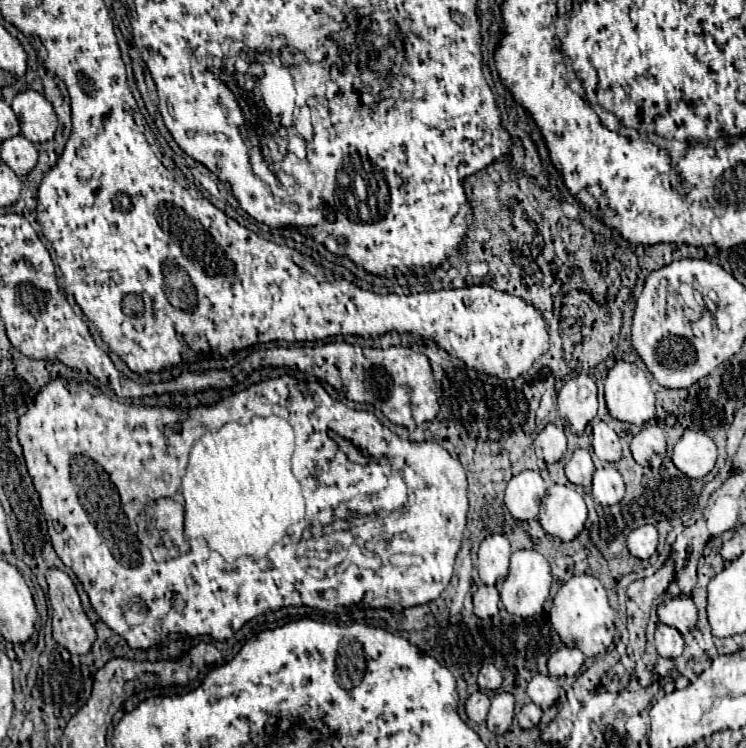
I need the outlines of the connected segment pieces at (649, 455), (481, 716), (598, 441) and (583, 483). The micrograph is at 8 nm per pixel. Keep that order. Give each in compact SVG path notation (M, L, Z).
M646 425L630 443L632 457L642 467L660 467L666 457L666 433L658 425Z
M480 691L470 695L468 701L466 701L466 715L474 723L484 723L486 715L488 715L488 709L490 709L490 699Z
M592 421L592 449L598 459L602 461L618 461L622 455L620 437L612 427L608 427L604 421Z
M576 449L572 453L572 457L566 461L564 469L566 469L566 477L568 477L570 483L580 485L584 489L590 489L594 463L592 463L592 457L590 457L588 449Z

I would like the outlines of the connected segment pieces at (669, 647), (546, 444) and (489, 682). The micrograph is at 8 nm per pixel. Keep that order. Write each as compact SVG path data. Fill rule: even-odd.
M658 623L656 627L656 641L654 641L658 653L662 657L668 657L668 659L676 659L682 655L682 649L684 649L684 639L680 635L678 629L674 627L668 627L664 623Z
M548 423L536 437L536 455L546 463L556 463L566 453L566 435L556 425Z
M484 665L484 667L480 669L480 673L478 673L478 685L480 685L482 691L484 691L484 689L496 691L496 689L502 685L502 675L500 675L500 671L498 671L494 665Z

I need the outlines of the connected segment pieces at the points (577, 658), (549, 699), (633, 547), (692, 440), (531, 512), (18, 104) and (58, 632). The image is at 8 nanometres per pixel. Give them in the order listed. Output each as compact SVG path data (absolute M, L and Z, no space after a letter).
M560 647L556 653L548 659L548 671L552 677L564 677L564 675L576 675L584 663L584 655L578 649Z
M536 673L536 675L532 677L532 681L528 683L526 693L528 693L528 697L532 699L532 703L536 703L538 707L542 707L542 709L546 711L546 709L552 707L552 705L556 703L556 699L558 699L558 685L556 685L556 681L554 681L552 677Z
M642 525L628 535L628 549L638 559L648 559L656 553L658 531L654 525Z
M686 431L674 445L672 461L690 479L702 479L716 465L716 445L704 431Z
M522 471L508 481L504 503L514 519L530 521L538 517L546 483L538 471Z
M22 91L12 101L12 111L20 121L22 135L32 143L42 143L54 137L58 117L46 95L38 91Z
M48 569L46 581L48 581L48 599L50 599L52 609L54 609L54 615L52 615L52 635L54 635L54 639L62 647L66 647L72 655L86 655L96 641L96 629L94 629L94 625L90 623L90 619L86 617L86 613L80 605L80 597L76 593L72 579L60 569Z

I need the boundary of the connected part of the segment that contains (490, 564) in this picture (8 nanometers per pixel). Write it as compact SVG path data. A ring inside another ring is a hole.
M490 535L482 541L478 551L478 575L486 585L500 589L508 577L510 543L504 535Z

